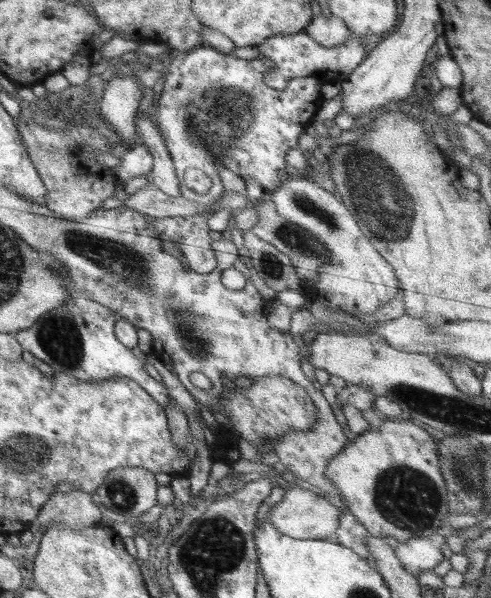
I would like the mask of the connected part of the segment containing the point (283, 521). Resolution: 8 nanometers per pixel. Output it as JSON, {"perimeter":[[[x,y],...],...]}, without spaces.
{"perimeter":[[[301,484],[287,490],[283,499],[277,503],[268,513],[274,527],[281,534],[299,540],[326,539],[336,532],[340,523],[342,512],[335,507],[325,496],[319,496],[309,490],[309,487]]]}

